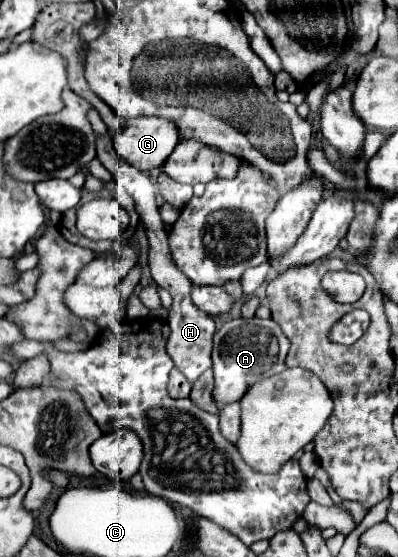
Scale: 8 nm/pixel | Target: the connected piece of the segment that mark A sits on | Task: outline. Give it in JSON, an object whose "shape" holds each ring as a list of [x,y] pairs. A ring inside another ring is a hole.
{"shape":[[[236,318],[226,322],[216,334],[214,334],[214,346],[212,346],[212,362],[214,362],[214,400],[218,402],[218,408],[224,404],[240,400],[248,388],[254,382],[260,382],[276,372],[286,370],[286,354],[290,350],[290,342],[280,330],[280,326],[268,318]]]}

